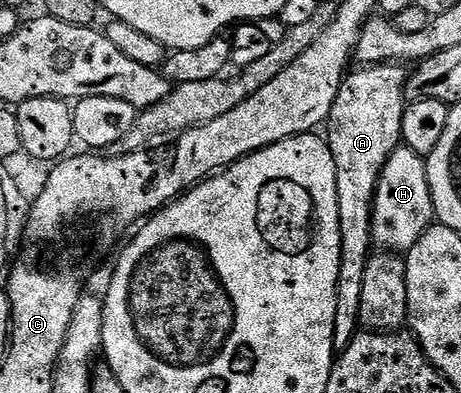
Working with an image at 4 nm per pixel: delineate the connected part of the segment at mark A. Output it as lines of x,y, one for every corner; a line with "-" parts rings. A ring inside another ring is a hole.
372,64
351,71
336,94
328,121
328,143
336,162
336,194
340,214
340,278
336,282
336,326
334,351
340,353
358,335
360,293
364,270
372,255
372,214
378,179
388,158
402,144
402,115
407,106
405,67
396,64

